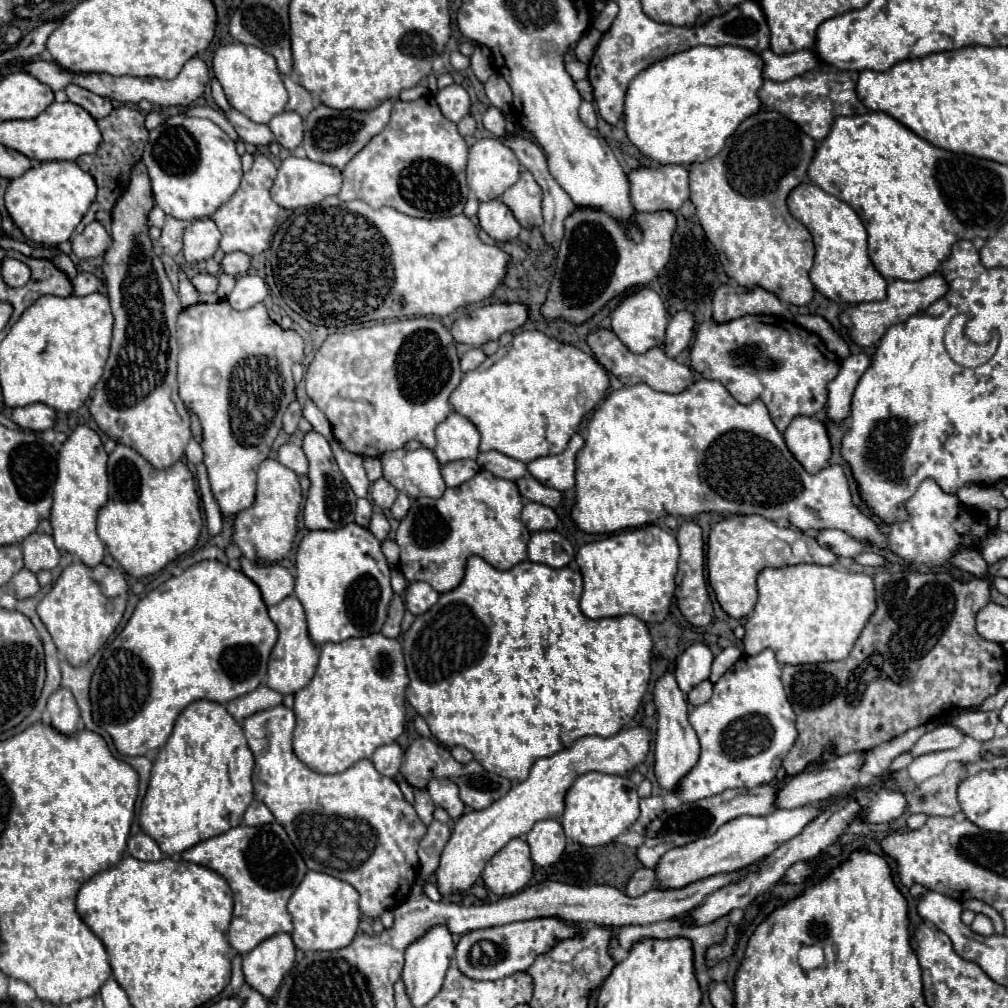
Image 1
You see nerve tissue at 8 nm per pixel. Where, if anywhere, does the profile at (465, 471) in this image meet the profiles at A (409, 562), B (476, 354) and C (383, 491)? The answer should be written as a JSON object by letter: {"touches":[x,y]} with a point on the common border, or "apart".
{"A":{"touches":[466,482]},"B":"apart","C":"apart"}

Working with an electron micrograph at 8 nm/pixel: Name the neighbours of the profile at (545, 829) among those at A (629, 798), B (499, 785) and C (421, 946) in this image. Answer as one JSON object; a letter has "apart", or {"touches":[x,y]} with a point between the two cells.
{"A":{"touches":[563,829]},"B":"apart","C":"apart"}

